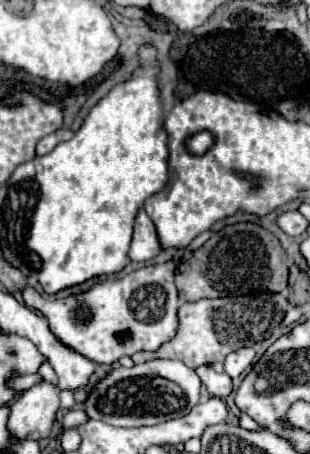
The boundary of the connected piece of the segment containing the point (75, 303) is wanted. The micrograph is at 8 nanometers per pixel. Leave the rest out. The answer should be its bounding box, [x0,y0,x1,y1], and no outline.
[22,262,180,364]

